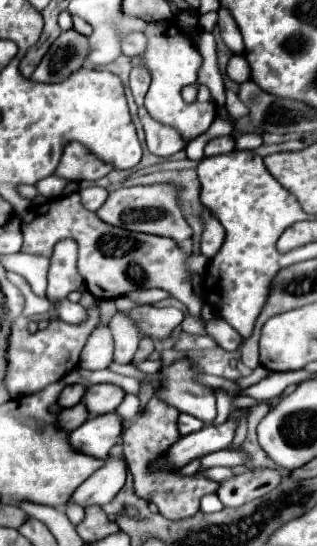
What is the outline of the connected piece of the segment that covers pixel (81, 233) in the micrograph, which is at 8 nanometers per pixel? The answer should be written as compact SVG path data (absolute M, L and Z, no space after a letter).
M78 192L48 200L40 206L32 206L32 210L22 218L22 234L22 252L38 256L52 256L52 248L58 240L74 238L78 242L80 276L86 282L88 292L98 300L116 300L132 290L162 288L184 302L192 316L200 316L202 300L192 292L192 278L204 276L210 260L202 254L184 254L184 250L172 238L130 232L102 222L94 212L80 204Z

